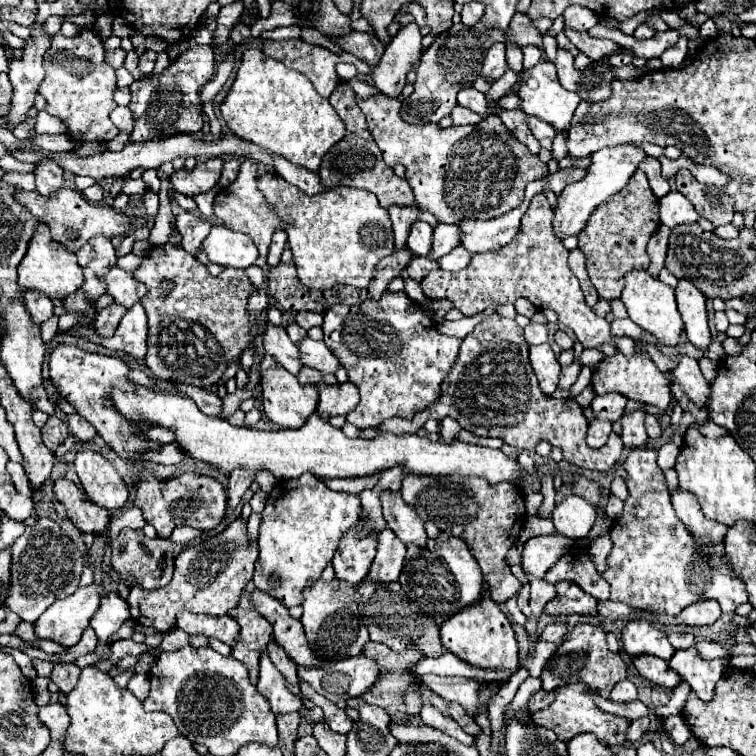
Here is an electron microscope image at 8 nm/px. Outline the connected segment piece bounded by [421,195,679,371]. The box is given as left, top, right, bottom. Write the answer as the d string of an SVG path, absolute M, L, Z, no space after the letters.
M535 195L527 213L521 219L519 235L511 243L487 255L473 255L473 261L459 273L447 273L443 269L431 271L421 281L421 287L429 299L451 299L453 305L465 315L475 315L489 305L515 303L515 299L527 297L539 309L553 309L559 317L559 323L567 325L577 335L583 347L591 349L603 343L611 343L625 357L645 353L659 367L659 371L671 371L679 357L667 357L655 345L643 345L631 337L615 337L611 333L611 325L605 319L599 319L585 303L579 281L567 265L567 257L569 249L565 249L561 239L555 235L553 209L549 201L545 199L545 195Z

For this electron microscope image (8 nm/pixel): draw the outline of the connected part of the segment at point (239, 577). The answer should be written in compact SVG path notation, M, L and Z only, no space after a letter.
M237 519L223 533L195 547L187 547L175 559L175 575L165 587L153 591L133 587L127 597L131 619L145 627L149 627L151 623L159 633L165 633L175 627L175 615L183 607L191 613L207 613L213 617L225 615L229 609L237 605L243 587L247 585L247 581L251 581L255 559L257 545L249 543L245 521Z

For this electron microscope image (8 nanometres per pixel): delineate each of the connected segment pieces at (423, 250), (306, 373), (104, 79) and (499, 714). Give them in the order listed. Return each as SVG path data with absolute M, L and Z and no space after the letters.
M415 221L409 233L409 249L413 251L413 255L421 255L427 257L431 253L431 239L433 239L433 229L431 225L423 223L423 221Z
M303 367L303 371L297 375L297 379L299 379L299 383L321 383L321 381L325 381L327 383L327 379L329 379L329 375L321 375L319 371L315 371L315 369L309 369L309 367Z
M83 29L75 37L53 35L49 51L43 55L45 79L39 87L39 95L47 101L47 113L59 117L67 125L67 135L77 141L97 141L105 143L113 139L119 131L111 123L109 113L117 107L113 101L115 69L105 63L105 49L101 39L93 29Z
M521 667L501 685L499 691L491 698L488 704L488 714L492 729L491 750L495 755L498 755L498 748L503 737L502 728L504 724L504 709L513 700L521 683L529 676L528 670Z

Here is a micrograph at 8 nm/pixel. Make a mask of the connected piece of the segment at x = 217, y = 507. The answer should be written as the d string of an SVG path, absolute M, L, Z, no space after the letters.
M145 471L135 483L133 505L143 511L145 521L155 527L157 535L167 539L171 531L179 525L189 525L201 531L215 529L225 517L227 491L217 479L197 473L183 473L175 479L159 479L153 473Z

